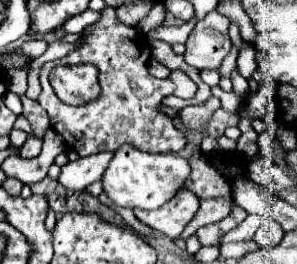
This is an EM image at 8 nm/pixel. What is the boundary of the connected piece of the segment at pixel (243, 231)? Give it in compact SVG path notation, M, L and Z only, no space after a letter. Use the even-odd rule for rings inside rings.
M248 215L240 225L236 225L236 229L230 229L228 233L224 233L220 237L220 243L230 243L230 241L250 241L254 239L256 229L262 225L262 217L260 215Z

